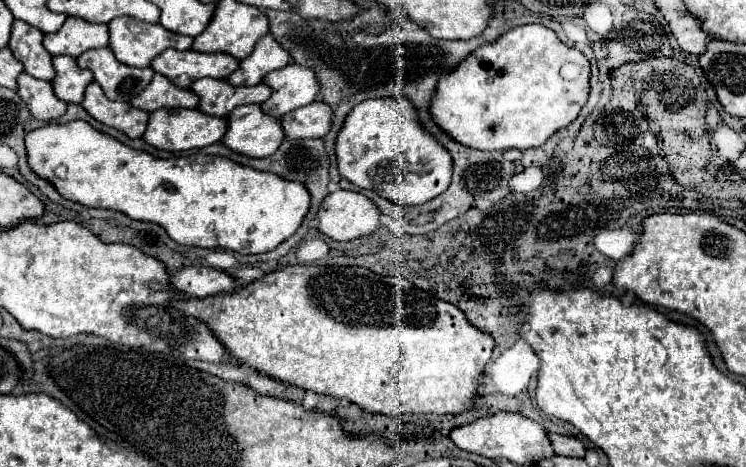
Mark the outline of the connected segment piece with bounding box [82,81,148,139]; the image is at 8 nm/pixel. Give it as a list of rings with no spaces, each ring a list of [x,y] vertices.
[[[96,81],[86,87],[82,107],[86,109],[86,113],[90,117],[94,117],[96,121],[100,121],[108,127],[114,127],[114,129],[122,131],[130,139],[138,139],[146,131],[148,113],[140,111],[136,107],[130,107],[128,103],[110,101],[104,95],[102,87],[98,87]]]

